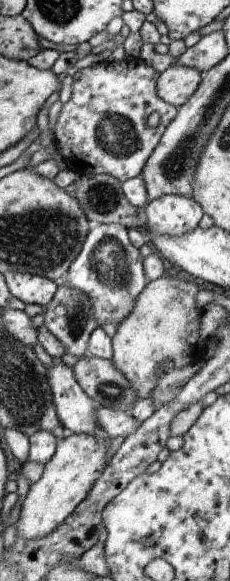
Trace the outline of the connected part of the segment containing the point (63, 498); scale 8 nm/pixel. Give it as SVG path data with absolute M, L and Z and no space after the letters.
M74 433L64 439L58 439L56 451L52 459L46 463L42 477L29 487L28 495L21 505L16 537L34 541L45 538L61 525L76 506L84 501L96 479L100 477L100 472L110 463L111 459L107 459L107 452L111 443L112 438L102 439L100 435L86 433Z

